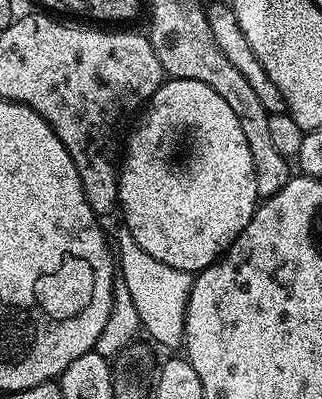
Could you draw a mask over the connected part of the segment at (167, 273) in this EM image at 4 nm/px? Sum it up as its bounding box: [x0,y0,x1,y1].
[116,254,194,348]

